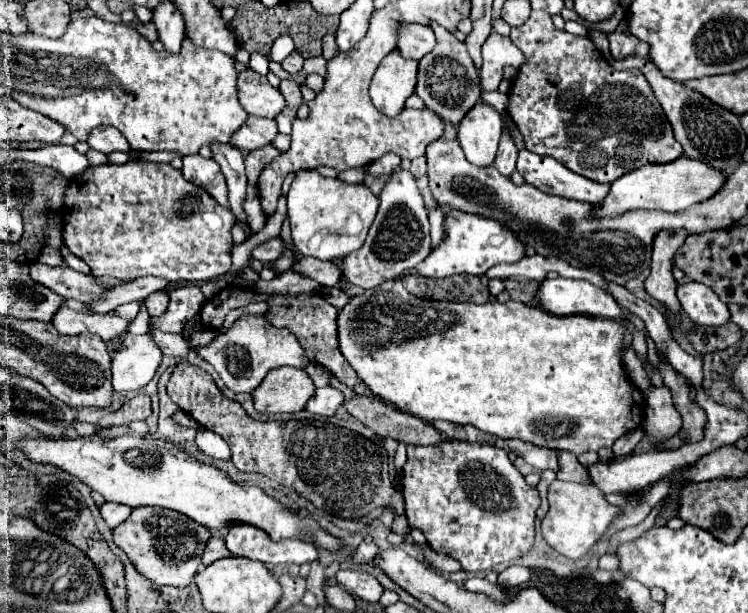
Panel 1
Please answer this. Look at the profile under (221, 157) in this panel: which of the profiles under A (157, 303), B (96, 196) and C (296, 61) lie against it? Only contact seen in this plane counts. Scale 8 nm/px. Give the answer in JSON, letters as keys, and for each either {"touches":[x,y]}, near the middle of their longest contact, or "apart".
{"A":"apart","B":{"touches":[233,214]},"C":"apart"}

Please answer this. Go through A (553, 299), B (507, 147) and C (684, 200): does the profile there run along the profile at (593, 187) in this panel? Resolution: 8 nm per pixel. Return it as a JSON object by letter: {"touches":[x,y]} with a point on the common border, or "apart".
{"A":"apart","B":{"touches":[516,160]},"C":{"touches":[606,195]}}

